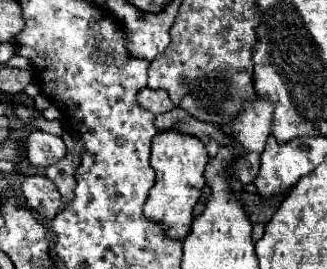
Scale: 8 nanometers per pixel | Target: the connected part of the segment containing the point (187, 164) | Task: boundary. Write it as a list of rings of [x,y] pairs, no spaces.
[[[172,129],[154,135],[150,165],[156,171],[156,185],[150,189],[144,213],[148,219],[166,223],[170,237],[184,239],[190,233],[192,211],[200,199],[200,189],[206,185],[202,171],[208,165],[208,161],[210,155],[204,149],[204,143],[198,141],[198,137],[184,135]]]

